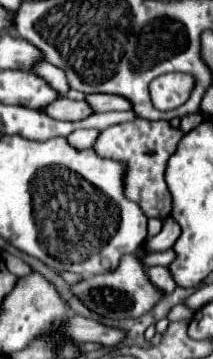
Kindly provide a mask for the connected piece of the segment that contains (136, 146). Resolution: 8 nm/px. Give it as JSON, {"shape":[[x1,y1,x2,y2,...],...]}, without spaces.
{"shape":[[134,119,128,123,110,125,104,131,100,131,92,149,96,151,96,155,120,161,126,167,124,195,128,195,130,201,138,203,146,217,166,219,172,211,172,195,164,181,164,169,166,159,170,159,170,155,176,151,176,145,182,137,184,135,180,133,180,129,172,129,168,121]]}

